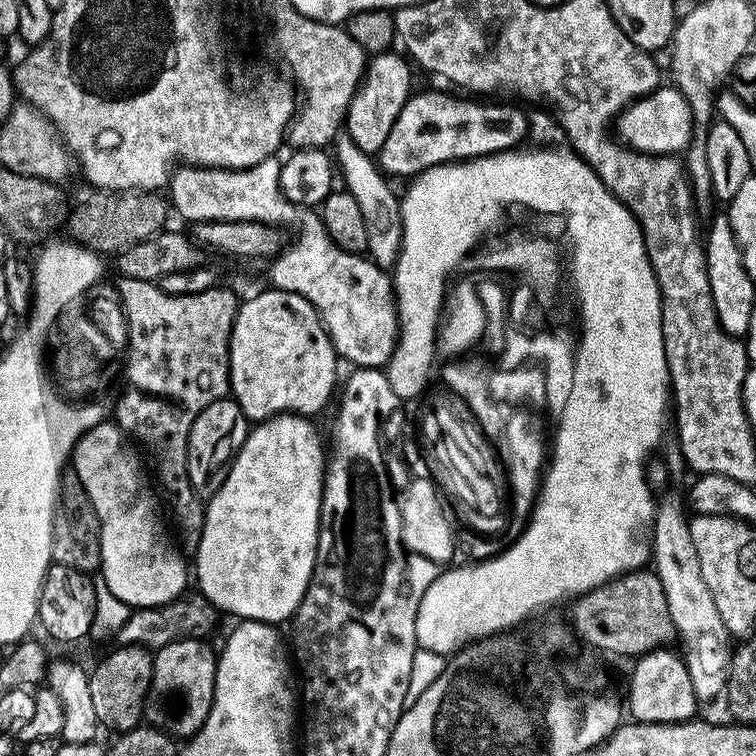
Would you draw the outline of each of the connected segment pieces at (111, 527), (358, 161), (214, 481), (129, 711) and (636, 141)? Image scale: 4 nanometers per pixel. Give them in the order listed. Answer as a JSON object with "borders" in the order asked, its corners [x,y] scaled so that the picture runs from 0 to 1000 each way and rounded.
{"borders":[[[[127,561],[106,578],[95,595],[93,614],[130,680],[135,712],[131,761],[138,762],[151,791],[161,791],[171,806],[208,804],[245,787],[249,767],[251,772],[251,751],[243,747],[239,726],[228,721],[217,700],[212,667],[196,647],[187,599],[173,590],[157,561]]],[[[458,172],[446,176],[440,185],[442,209],[446,221],[452,225],[456,250],[464,257],[478,276],[483,292],[485,337],[497,351],[509,357],[522,353],[530,328],[530,278],[529,263],[516,249],[512,234],[503,228],[499,216],[474,196]]],[[[306,526],[286,529],[272,537],[272,542],[262,548],[262,553],[257,553],[257,563],[251,563],[249,575],[247,624],[251,643],[266,663],[274,664],[283,653],[288,653],[294,638],[299,638],[304,627],[315,595],[320,595],[320,585],[325,585],[329,570],[331,558]]],[[[167,852],[153,854],[139,873],[128,876],[127,885],[120,885],[116,901],[124,923],[124,944],[130,944],[139,964],[149,963],[149,970],[157,971],[187,962],[192,951],[190,929],[201,901],[202,872],[197,858],[187,857],[184,852]]],[[[874,114],[857,127],[832,138],[815,155],[812,175],[824,189],[841,201],[858,201],[861,206],[899,204],[914,190],[918,179],[915,147],[905,126],[893,114]]]]}

